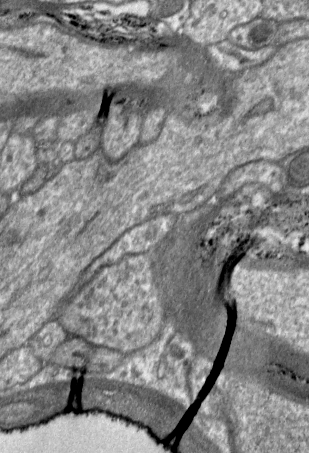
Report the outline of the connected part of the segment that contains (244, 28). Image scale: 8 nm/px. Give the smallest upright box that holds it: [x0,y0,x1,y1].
[228,16,278,49]

